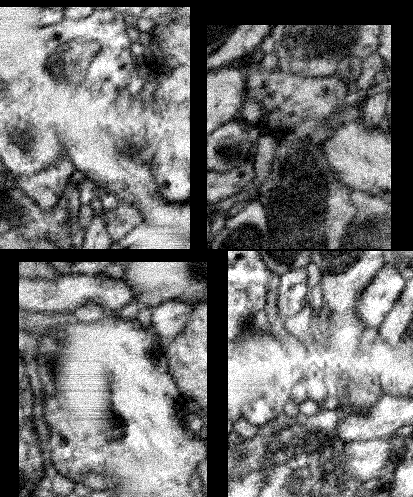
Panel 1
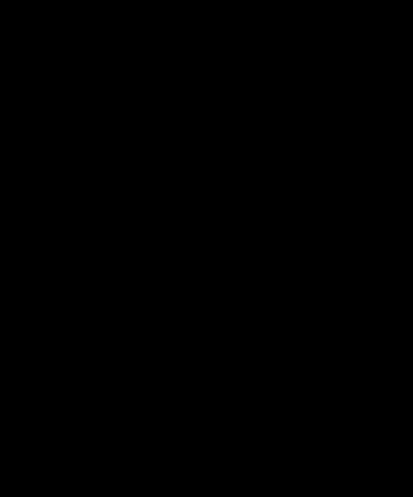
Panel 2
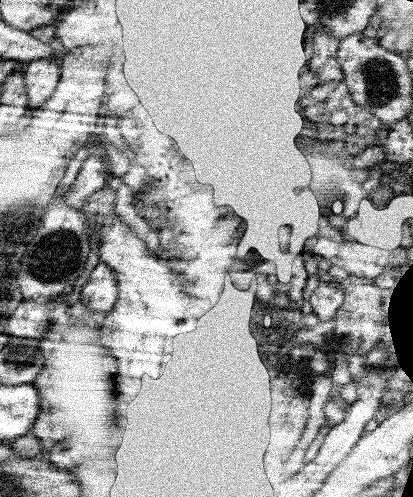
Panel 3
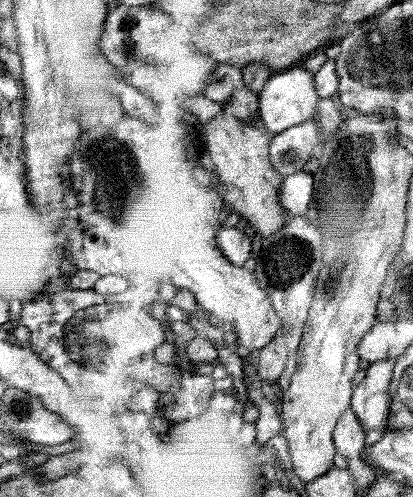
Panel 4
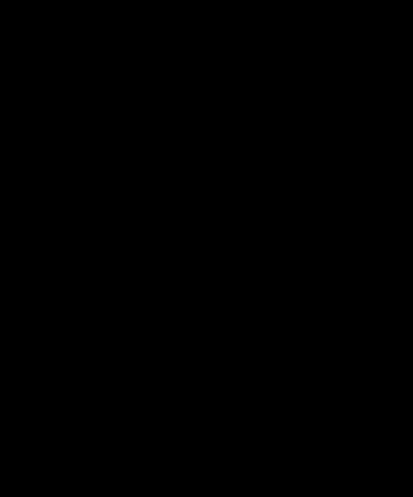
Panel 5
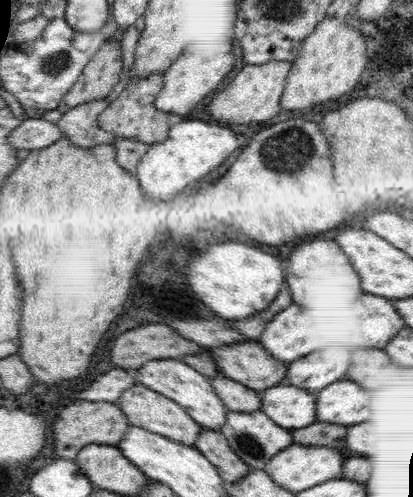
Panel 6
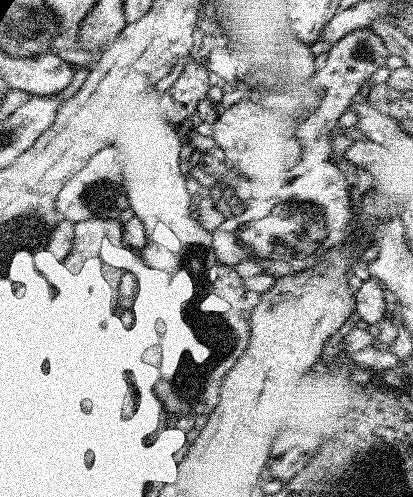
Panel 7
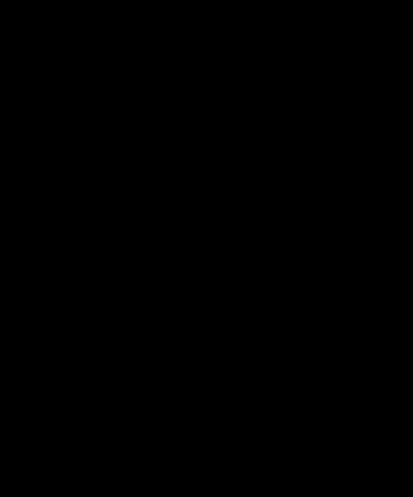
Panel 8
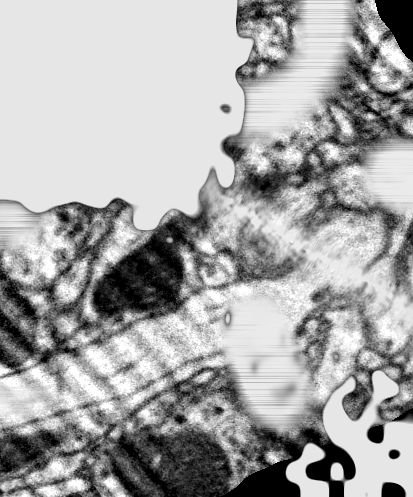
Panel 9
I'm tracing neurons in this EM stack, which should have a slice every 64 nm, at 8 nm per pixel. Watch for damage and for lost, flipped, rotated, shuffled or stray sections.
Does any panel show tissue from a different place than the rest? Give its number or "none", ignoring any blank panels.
6

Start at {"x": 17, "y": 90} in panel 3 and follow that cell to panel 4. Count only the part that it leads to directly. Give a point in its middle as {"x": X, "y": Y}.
{"x": 371, "y": 402}

